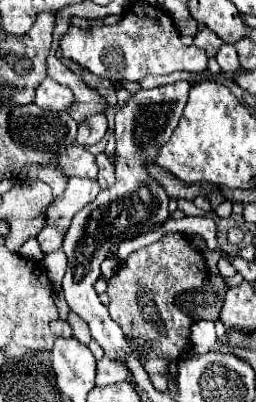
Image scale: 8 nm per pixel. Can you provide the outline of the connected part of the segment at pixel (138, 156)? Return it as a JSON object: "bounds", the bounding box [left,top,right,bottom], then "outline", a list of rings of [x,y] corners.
{"bounds":[63,83,189,361],"outline":[[[173,83],[155,89],[143,89],[115,113],[115,185],[101,191],[95,201],[91,201],[73,217],[63,241],[63,251],[69,259],[67,273],[63,277],[63,293],[67,305],[89,325],[91,337],[103,347],[109,359],[123,361],[119,353],[131,353],[131,349],[127,349],[121,327],[109,317],[107,307],[99,301],[93,285],[101,277],[99,265],[113,245],[153,231],[161,227],[169,217],[169,195],[149,175],[149,165],[155,163],[159,149],[169,141],[175,125],[179,123],[183,105],[187,103],[187,91],[189,87],[173,87]]]}

